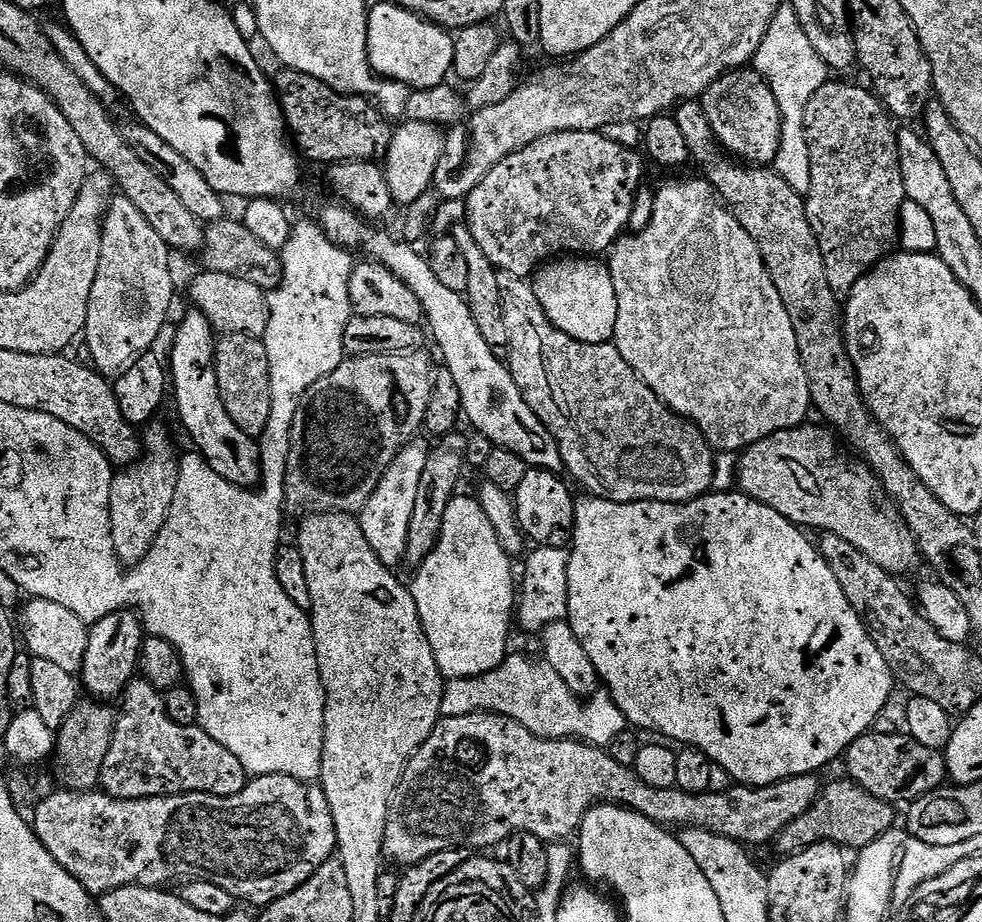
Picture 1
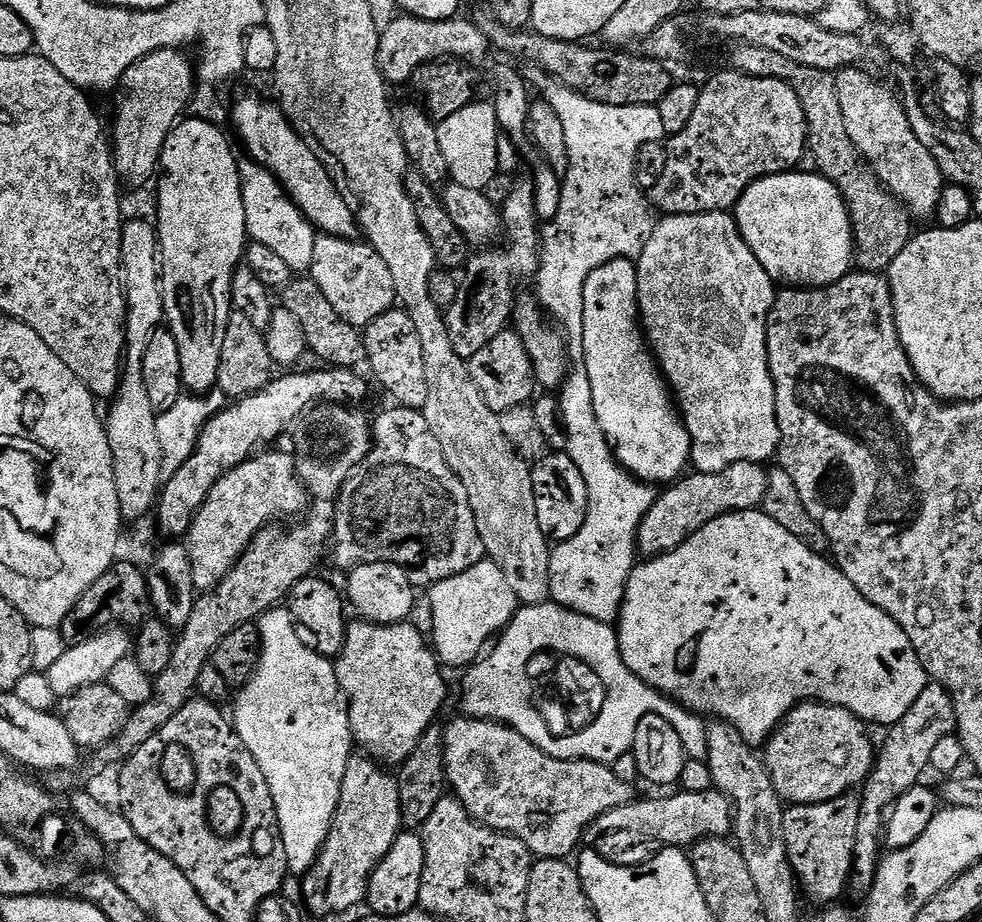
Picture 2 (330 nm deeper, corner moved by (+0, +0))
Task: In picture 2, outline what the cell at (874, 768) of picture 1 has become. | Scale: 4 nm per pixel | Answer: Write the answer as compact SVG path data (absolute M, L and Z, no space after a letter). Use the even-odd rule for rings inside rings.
M805 702L790 709L762 752L780 799L789 805L817 804L859 789L878 755L867 730L865 721L836 704Z

